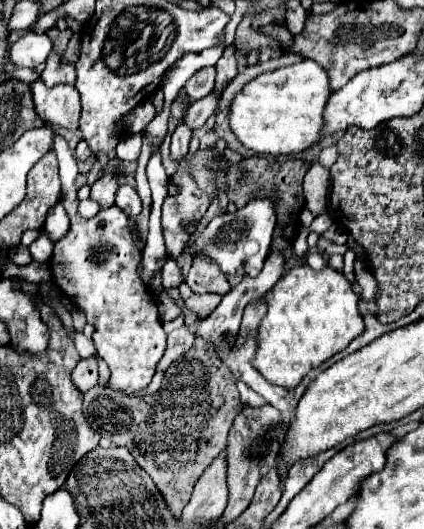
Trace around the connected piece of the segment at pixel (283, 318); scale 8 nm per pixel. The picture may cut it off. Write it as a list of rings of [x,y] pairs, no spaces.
[[[306,263],[298,265],[264,297],[268,313],[260,321],[254,367],[274,385],[294,389],[314,367],[346,349],[350,341],[364,331],[364,321],[358,309],[360,295],[354,293],[350,281],[332,267],[314,271]]]

